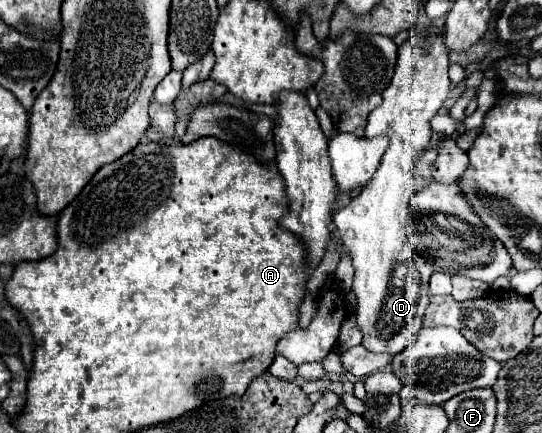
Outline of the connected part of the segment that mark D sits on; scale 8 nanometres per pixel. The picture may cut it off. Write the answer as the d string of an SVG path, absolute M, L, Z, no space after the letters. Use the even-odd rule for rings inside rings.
M442 38L432 48L424 44L398 47L394 78L382 94L382 104L372 110L366 124L366 138L386 136L388 148L372 182L334 214L334 224L352 256L356 292L356 324L362 330L362 346L370 352L398 354L412 344L422 328L422 316L430 300L432 266L416 252L408 240L410 198L414 188L414 164L430 148L430 120L450 92L448 50Z

